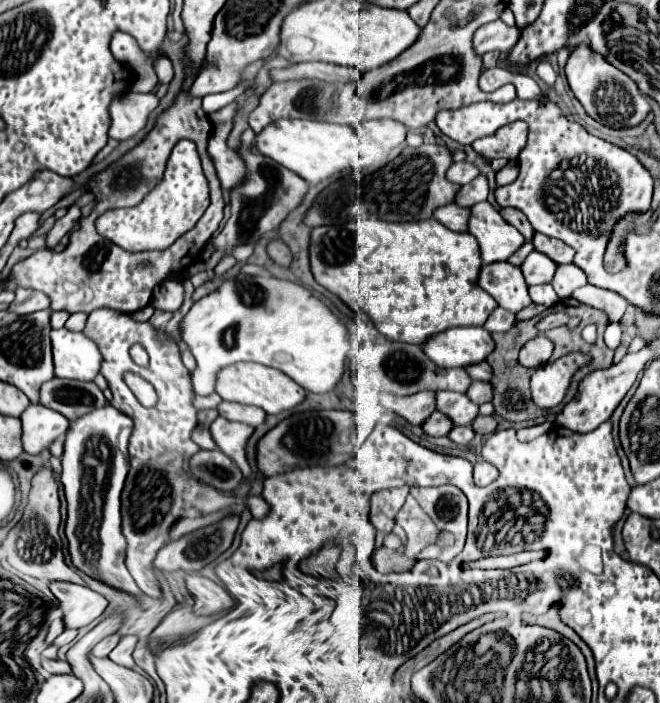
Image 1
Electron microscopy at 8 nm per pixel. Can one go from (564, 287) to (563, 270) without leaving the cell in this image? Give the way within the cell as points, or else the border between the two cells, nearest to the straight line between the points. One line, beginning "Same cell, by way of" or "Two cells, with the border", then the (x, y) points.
Same cell, by way of (564, 279)

